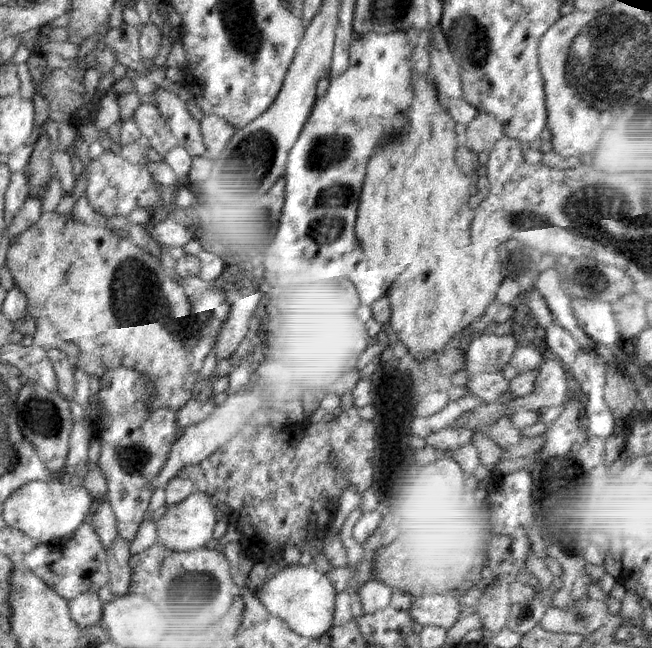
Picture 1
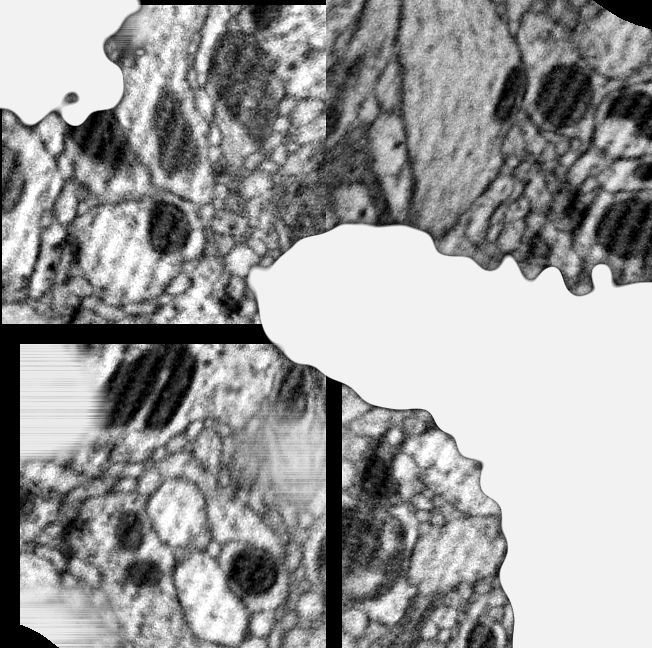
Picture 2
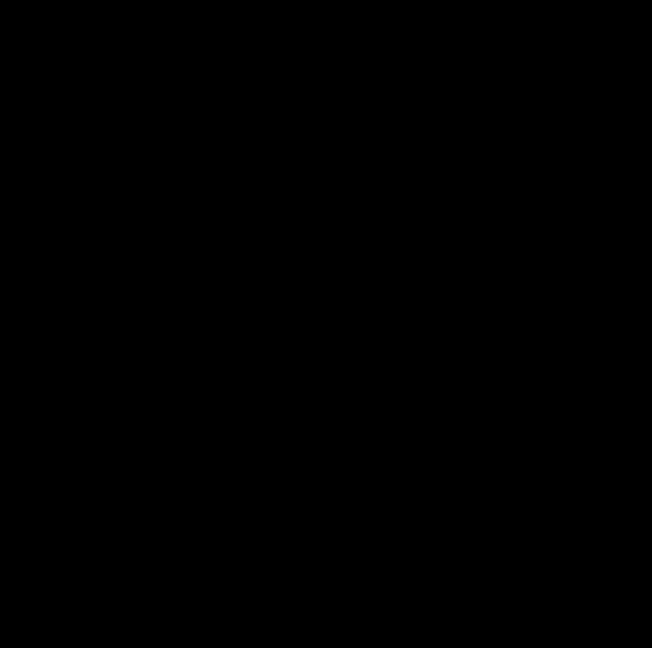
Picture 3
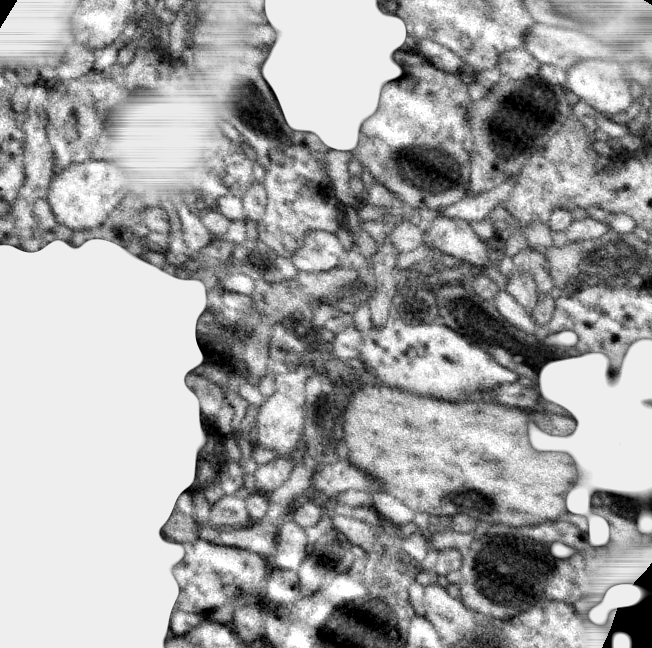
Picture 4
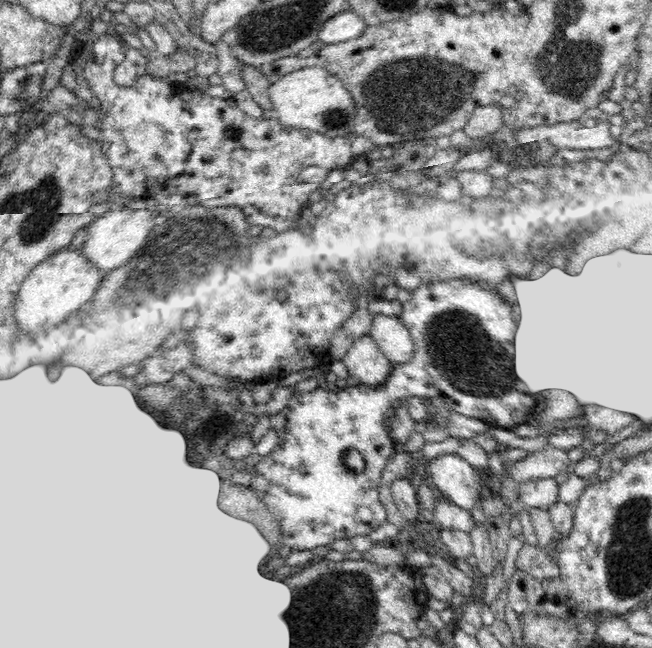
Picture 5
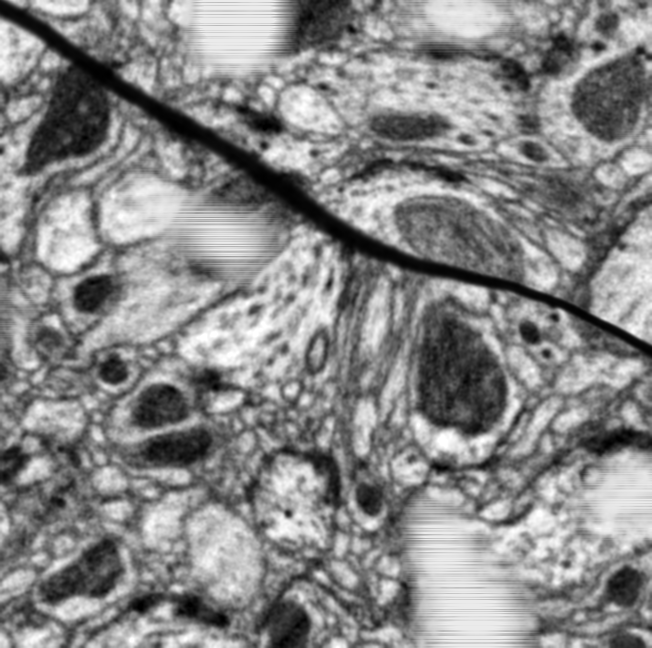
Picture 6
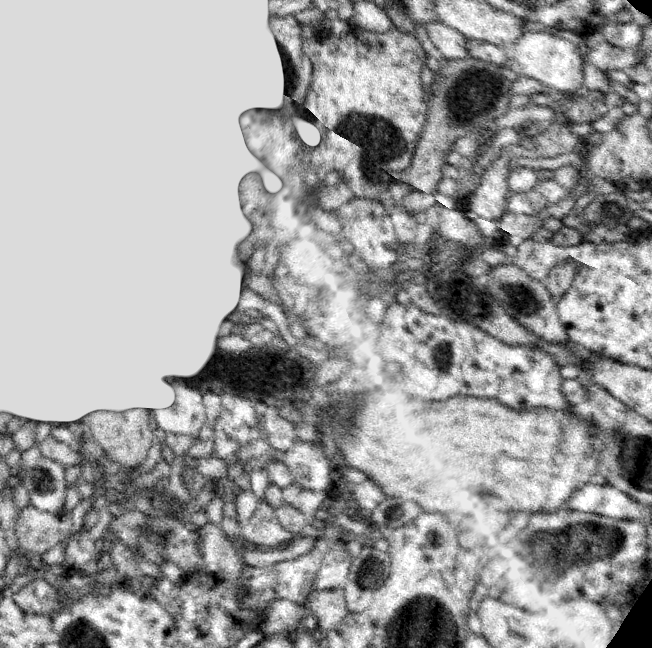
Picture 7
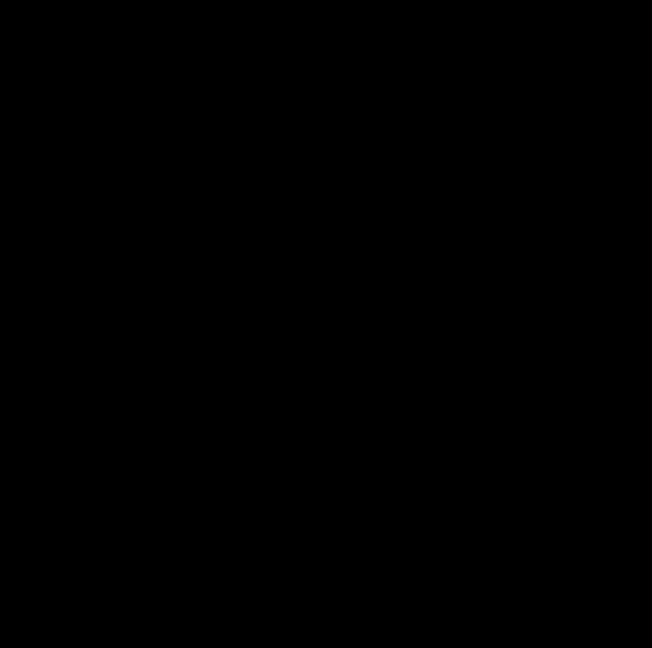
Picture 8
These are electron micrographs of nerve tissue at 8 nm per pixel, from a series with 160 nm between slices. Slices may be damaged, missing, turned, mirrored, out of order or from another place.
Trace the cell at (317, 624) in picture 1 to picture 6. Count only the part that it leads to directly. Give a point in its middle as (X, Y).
(62, 244)

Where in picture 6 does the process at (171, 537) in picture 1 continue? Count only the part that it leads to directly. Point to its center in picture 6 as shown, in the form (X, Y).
(138, 209)

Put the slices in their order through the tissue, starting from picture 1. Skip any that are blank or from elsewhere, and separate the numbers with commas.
1, 7, 4, 2, 5, 6

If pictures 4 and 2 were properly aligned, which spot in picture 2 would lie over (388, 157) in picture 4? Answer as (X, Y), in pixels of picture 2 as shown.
(164, 278)

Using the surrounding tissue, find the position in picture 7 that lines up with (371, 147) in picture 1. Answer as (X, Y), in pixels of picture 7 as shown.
(512, 419)

